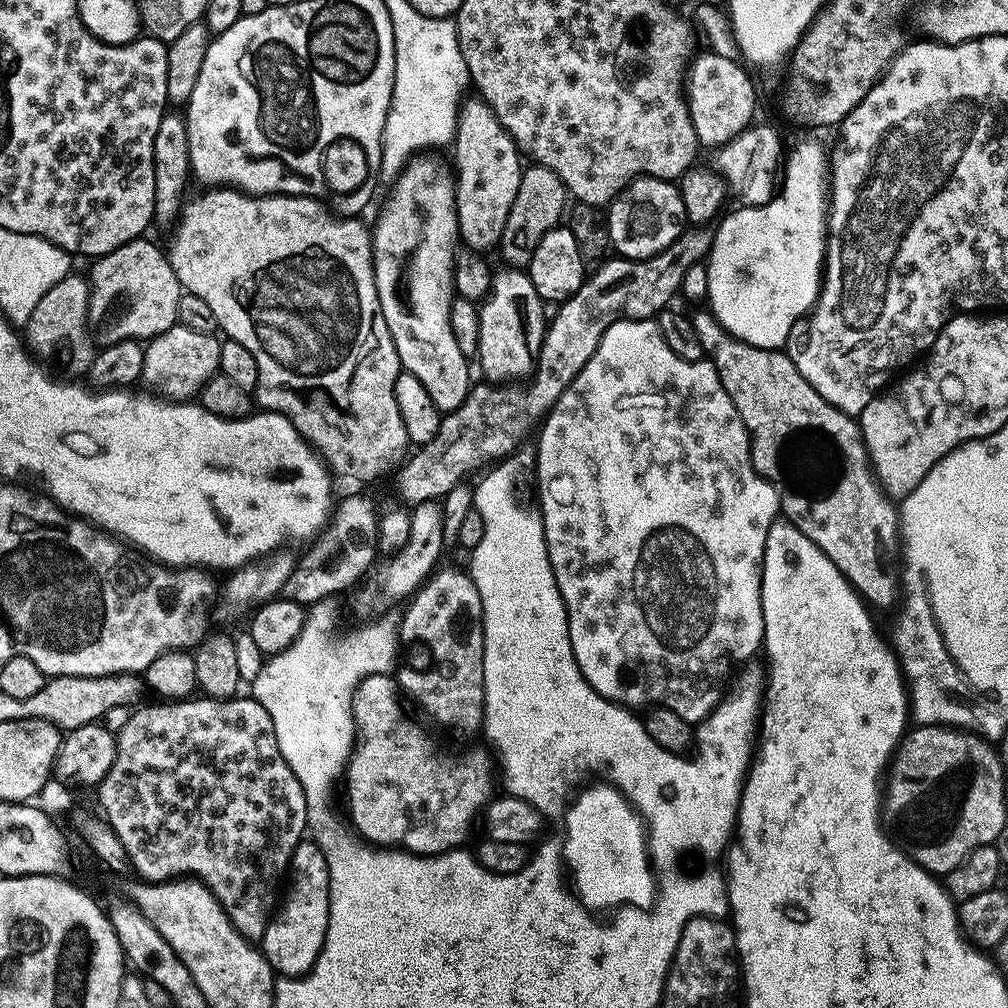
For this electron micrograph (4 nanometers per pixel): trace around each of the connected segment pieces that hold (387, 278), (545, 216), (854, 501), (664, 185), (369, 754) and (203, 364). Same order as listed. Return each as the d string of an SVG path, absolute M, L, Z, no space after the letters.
M432 154L409 159L395 177L396 185L389 190L370 231L378 302L394 338L400 367L426 386L426 394L434 398L434 406L443 414L462 406L470 387L470 360L458 350L454 330L450 330L450 306L454 299L452 271L460 240L456 181L449 165L447 168L442 161L428 155Z
M528 167L521 171L518 194L514 198L514 206L510 206L506 230L502 230L502 238L498 245L498 253L500 252L501 258L508 263L505 265L516 270L527 269L530 258L534 258L534 250L538 250L538 242L542 242L548 231L561 223L566 212L566 189L558 174L554 174L554 170L549 168Z
M708 310L695 313L692 325L698 330L707 359L718 370L718 378L722 386L726 386L726 394L730 394L730 402L734 402L746 426L754 470L766 478L778 494L780 512L802 530L810 542L819 546L822 554L838 566L869 605L877 604L880 608L895 605L898 600L898 508L876 482L859 423L826 402L826 398L802 378L787 351L742 342L737 336L731 336Z
M641 176L623 188L606 208L608 239L625 260L649 260L666 250L686 227L682 194L673 181Z
M374 674L366 677L352 695L352 716L356 719L356 743L352 749L352 758L348 761L346 769L346 784L348 780L348 812L352 815L350 824L353 829L363 839L373 842L378 846L403 846L407 851L414 852L418 856L437 856L440 852L450 852L459 849L468 840L468 835L472 832L472 827L477 827L478 813L493 799L492 792L492 764L494 768L494 756L487 747L468 748L465 752L447 752L440 748L440 744L419 724L416 720L411 720L404 713L404 704L400 701L402 689L397 677L392 674Z
M176 323L170 330L153 336L147 341L144 349L144 365L142 366L142 384L145 389L151 390L156 396L168 402L188 402L199 397L206 382L211 376L217 375L220 370L220 345L219 339L210 332L190 330L182 323Z

